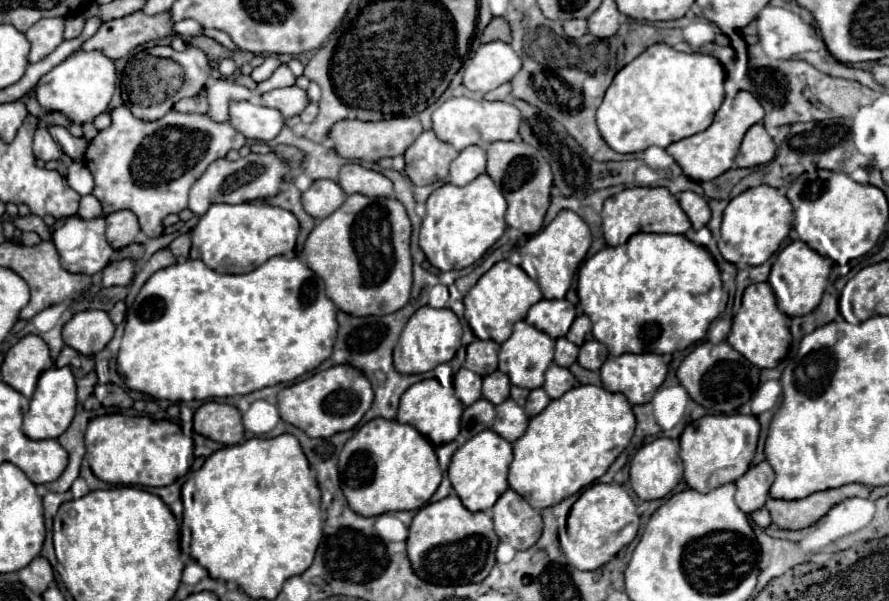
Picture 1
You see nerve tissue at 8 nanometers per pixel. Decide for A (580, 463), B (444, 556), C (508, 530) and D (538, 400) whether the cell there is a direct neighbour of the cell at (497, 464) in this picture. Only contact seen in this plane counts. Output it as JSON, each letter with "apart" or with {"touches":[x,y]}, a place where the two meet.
{"A":{"touches":[509,466]},"B":{"touches":[466,507]},"C":{"touches":[497,499]},"D":"apart"}

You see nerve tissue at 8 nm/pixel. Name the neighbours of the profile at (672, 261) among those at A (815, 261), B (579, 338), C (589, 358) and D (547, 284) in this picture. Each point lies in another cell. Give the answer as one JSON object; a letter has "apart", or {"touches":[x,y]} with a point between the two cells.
{"A":"apart","B":{"touches":[591,323]},"C":{"touches":[603,345]},"D":{"touches":[578,266]}}

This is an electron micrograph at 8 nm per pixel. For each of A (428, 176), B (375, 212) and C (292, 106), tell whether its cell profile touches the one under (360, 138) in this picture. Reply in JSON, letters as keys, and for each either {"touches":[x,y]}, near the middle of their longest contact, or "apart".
{"A":{"touches":[413,142]},"B":"apart","C":"apart"}

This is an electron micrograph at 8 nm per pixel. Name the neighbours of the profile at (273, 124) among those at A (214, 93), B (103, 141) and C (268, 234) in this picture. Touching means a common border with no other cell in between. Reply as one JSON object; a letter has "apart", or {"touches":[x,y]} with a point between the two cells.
{"A":{"touches":[236,100]},"B":{"touches":[238,131]},"C":"apart"}

